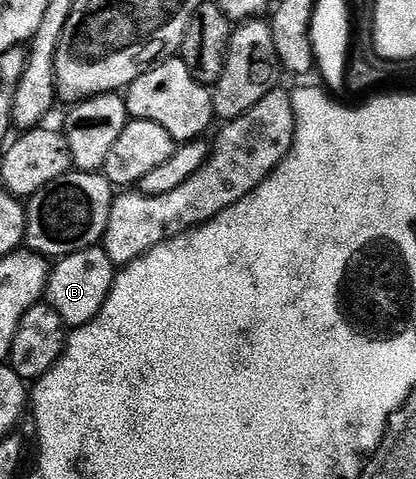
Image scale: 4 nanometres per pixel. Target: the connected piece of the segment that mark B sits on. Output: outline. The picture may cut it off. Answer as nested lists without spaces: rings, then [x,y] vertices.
[[[102,246],[77,250],[77,254],[58,257],[54,261],[47,277],[47,290],[45,293],[45,303],[53,306],[57,314],[61,314],[61,322],[67,325],[68,329],[74,330],[91,323],[91,319],[105,306],[105,302],[111,293],[111,287],[115,285],[117,275],[117,265],[109,258],[109,254]]]

